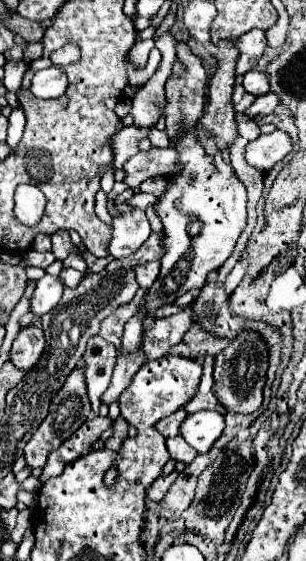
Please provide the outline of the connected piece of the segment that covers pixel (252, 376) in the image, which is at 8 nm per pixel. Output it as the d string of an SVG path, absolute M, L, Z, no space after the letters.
M241 333L237 339L231 341L227 349L217 355L215 361L215 393L219 403L237 413L253 413L263 403L263 385L265 385L265 371L267 371L267 347L257 333Z

